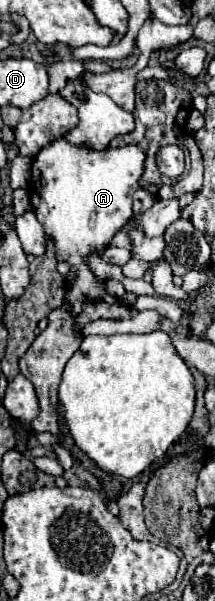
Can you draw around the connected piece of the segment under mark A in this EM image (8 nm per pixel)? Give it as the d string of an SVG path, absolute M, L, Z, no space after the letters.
M66 138L54 140L46 148L40 150L40 154L34 158L32 164L32 182L28 186L32 210L38 216L40 224L44 226L44 232L54 238L56 242L56 258L60 262L70 264L70 272L74 274L72 280L68 280L68 292L66 292L66 304L70 304L68 312L74 320L74 330L80 332L88 322L106 318L106 320L120 320L120 318L132 318L132 314L138 314L136 308L122 304L118 298L112 298L104 290L104 280L100 280L88 266L86 258L90 254L98 254L100 250L106 250L114 234L128 224L132 218L132 194L138 190L138 180L144 172L144 158L140 146L130 144L124 148L106 148L106 150L90 150L86 146L72 146L66 142Z

